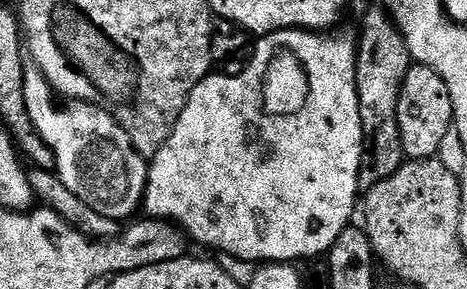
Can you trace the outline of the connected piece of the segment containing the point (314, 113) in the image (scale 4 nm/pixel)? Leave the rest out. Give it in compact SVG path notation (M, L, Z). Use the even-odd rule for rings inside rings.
M276 30L274 34L264 34L258 39L259 42L255 46L255 55L251 58L247 70L243 70L240 74L235 74L230 78L227 74L218 74L212 72L207 75L205 80L201 80L201 84L197 84L197 88L193 88L193 96L189 96L189 104L185 104L185 108L181 112L181 116L177 120L177 124L173 128L173 132L169 136L169 140L149 162L147 195L143 198L142 209L145 211L146 217L149 218L165 218L183 227L184 231L189 235L192 243L200 242L203 246L212 246L216 252L224 254L232 254L242 261L254 264L270 264L272 262L285 262L288 264L298 263L298 258L315 258L318 254L326 255L330 251L331 246L341 236L344 229L352 225L351 217L355 214L355 201L360 201L361 191L359 188L359 172L363 169L363 125L361 124L361 108L359 107L359 97L357 96L357 67L359 66L359 56L357 53L357 42L354 37L347 34L335 34L336 32L312 32L309 30Z

